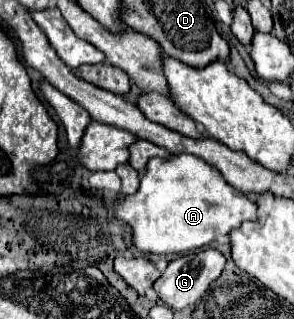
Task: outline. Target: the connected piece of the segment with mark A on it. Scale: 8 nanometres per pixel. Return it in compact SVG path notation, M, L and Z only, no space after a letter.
M172 155L172 159L154 157L148 161L140 187L132 195L118 197L114 201L114 217L132 229L132 243L138 251L144 253L186 253L200 249L214 241L216 233L228 233L230 229L238 229L244 219L256 219L256 203L252 203L246 195L232 189L222 175L194 155Z

